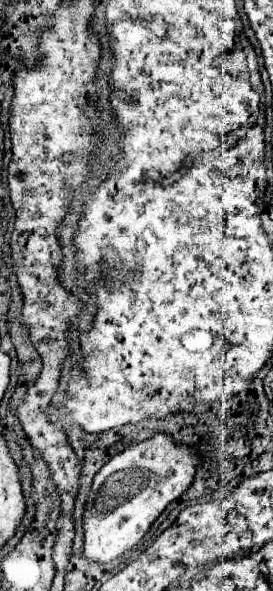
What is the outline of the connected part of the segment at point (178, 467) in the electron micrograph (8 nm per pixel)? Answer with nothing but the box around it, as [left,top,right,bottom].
[83,433,199,565]

